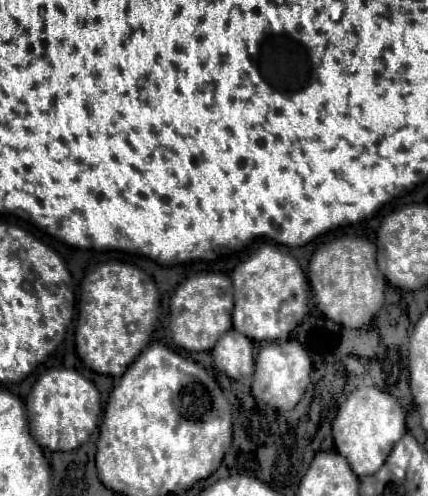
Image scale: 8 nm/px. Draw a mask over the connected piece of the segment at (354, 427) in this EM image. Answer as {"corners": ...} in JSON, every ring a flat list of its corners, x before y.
{"corners":[[364,386,348,394,346,402,340,406,336,420,332,424,332,436,336,450,348,460,350,468,362,478,374,474,386,462,394,444,404,436,406,422,400,404,390,394,378,390,376,386]]}

